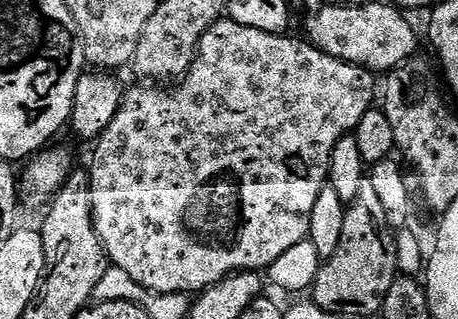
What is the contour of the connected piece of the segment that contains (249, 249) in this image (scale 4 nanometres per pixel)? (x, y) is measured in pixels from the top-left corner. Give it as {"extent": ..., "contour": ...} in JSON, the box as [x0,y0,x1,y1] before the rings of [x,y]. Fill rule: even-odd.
{"extent":[90,17,377,293],"contour":[[[221,17],[217,23],[210,25],[210,29],[206,29],[192,68],[173,86],[177,86],[173,91],[163,91],[160,85],[129,86],[114,119],[95,140],[96,152],[92,155],[90,166],[92,220],[108,254],[109,264],[122,269],[122,273],[130,273],[140,287],[158,293],[199,293],[238,271],[263,272],[288,249],[307,240],[310,209],[314,209],[314,204],[318,202],[318,193],[328,186],[330,153],[334,153],[334,145],[338,145],[340,138],[355,132],[358,121],[373,110],[377,76],[365,67],[330,57],[303,38],[288,38],[287,34],[262,33],[262,29],[250,29],[246,25],[238,25],[233,19]]]}

